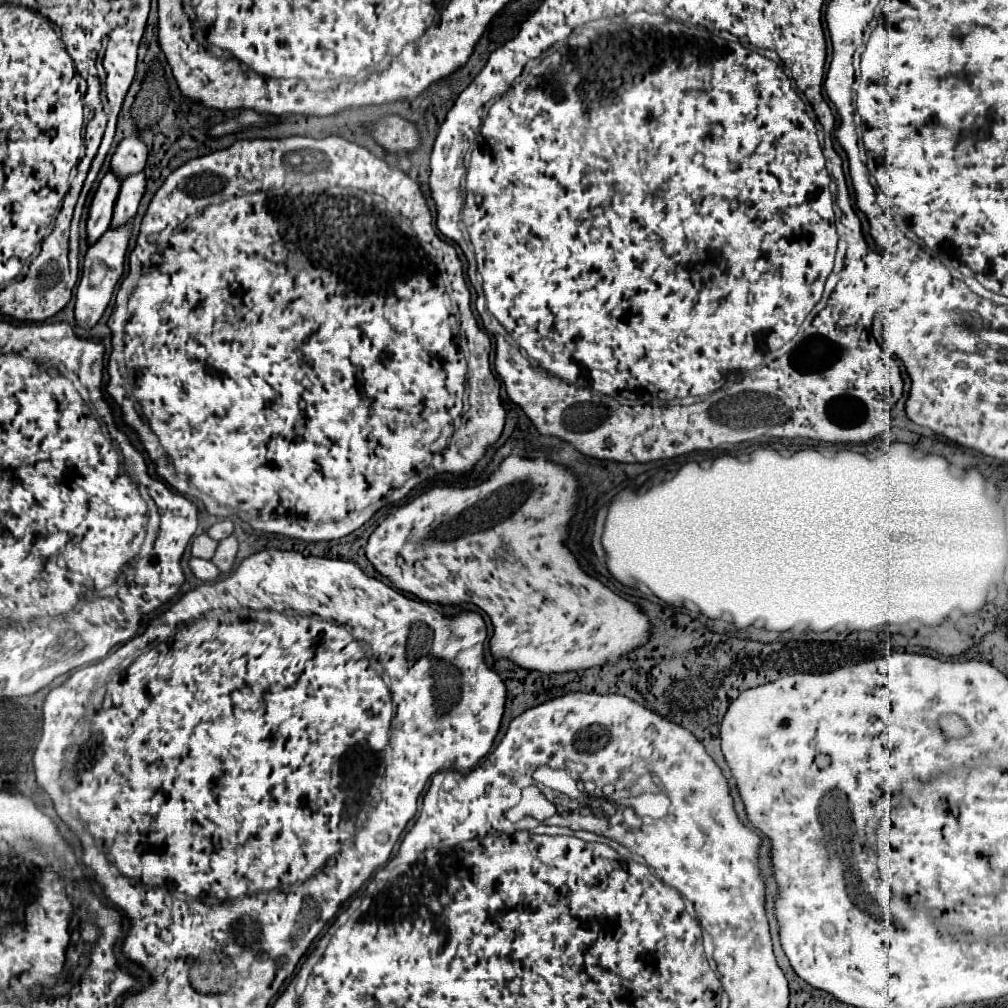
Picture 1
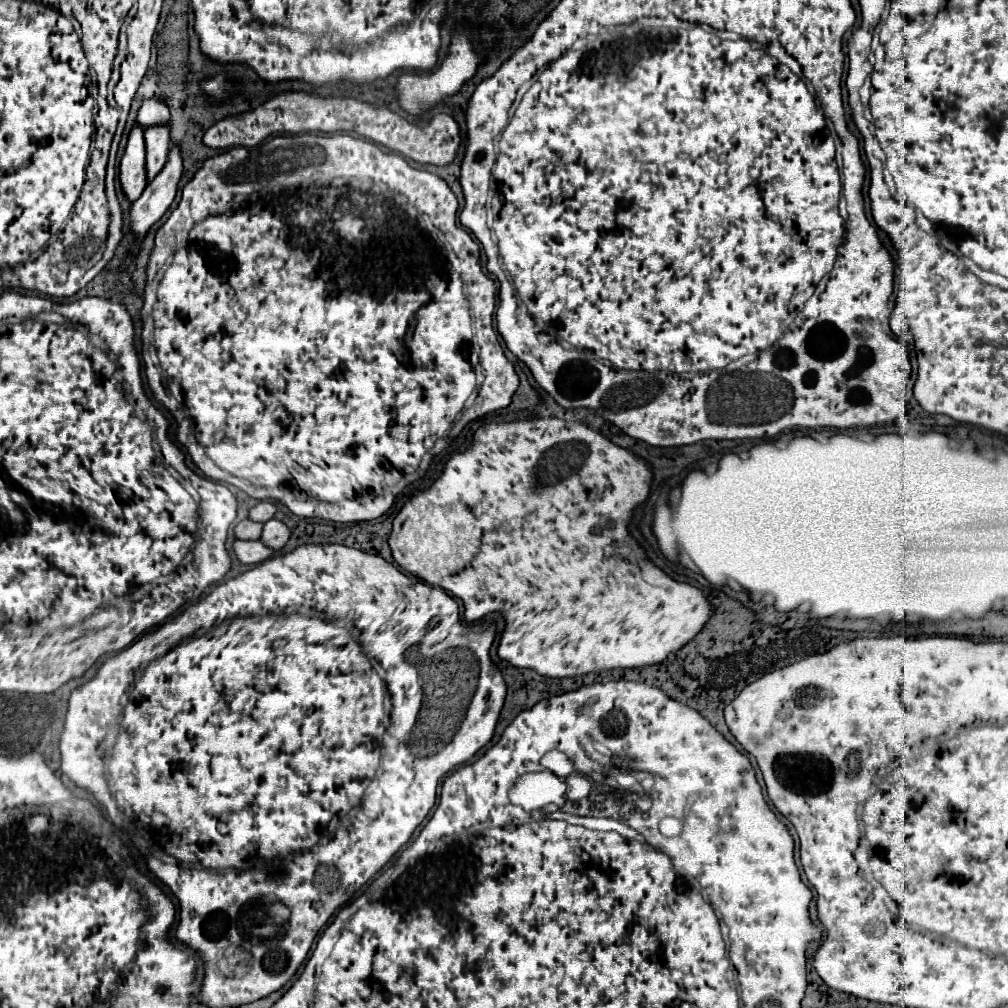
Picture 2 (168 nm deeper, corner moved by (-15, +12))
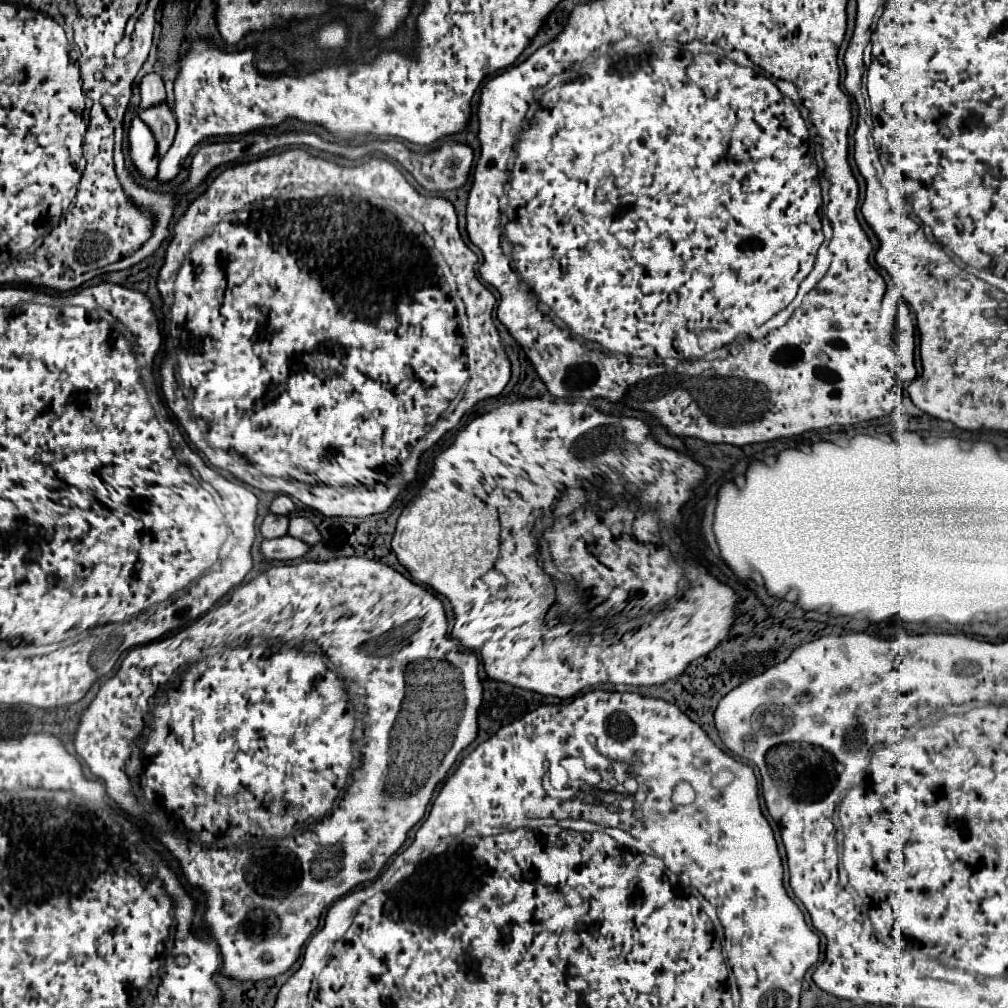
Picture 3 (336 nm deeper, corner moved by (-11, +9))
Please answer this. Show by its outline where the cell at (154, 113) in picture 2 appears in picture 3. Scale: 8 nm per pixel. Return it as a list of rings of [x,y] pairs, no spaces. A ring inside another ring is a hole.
[[[148,73],[148,75],[144,75],[144,79],[142,79],[142,83],[140,83],[140,91],[142,91],[140,109],[152,107],[152,105],[156,105],[156,103],[164,103],[164,101],[166,101],[164,79],[162,79],[158,73]]]

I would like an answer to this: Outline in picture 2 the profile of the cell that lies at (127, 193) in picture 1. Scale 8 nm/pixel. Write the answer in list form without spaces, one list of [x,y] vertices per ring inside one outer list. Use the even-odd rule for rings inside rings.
[[[168,124],[146,128],[144,140],[146,140],[146,178],[150,182],[164,168],[168,158],[168,148],[170,148]]]

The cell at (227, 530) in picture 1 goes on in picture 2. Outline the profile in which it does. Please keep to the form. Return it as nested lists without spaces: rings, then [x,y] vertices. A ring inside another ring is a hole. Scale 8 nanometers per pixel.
[[[258,502],[250,512],[248,512],[248,518],[250,520],[256,520],[256,522],[268,522],[272,516],[274,516],[276,508],[272,502]]]

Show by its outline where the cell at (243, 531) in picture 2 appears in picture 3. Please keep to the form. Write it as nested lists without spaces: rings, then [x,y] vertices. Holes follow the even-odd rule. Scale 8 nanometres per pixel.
[[[270,513],[270,515],[262,521],[260,529],[262,529],[262,535],[264,535],[266,539],[282,537],[282,535],[288,533],[288,515],[274,515],[274,513]]]

